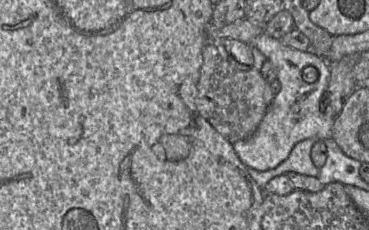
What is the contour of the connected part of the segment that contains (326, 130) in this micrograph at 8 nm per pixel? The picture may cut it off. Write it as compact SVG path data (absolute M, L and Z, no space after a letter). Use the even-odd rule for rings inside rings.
M265 32L254 39L252 47L261 51L274 65L281 90L274 96L256 131L250 137L233 143L233 148L247 168L266 171L286 160L300 141L307 138L332 138L335 118L325 115L321 110L321 100L331 75L331 63L314 51L291 48ZM307 66L313 66L319 71L319 78L314 83L303 79L302 72Z

